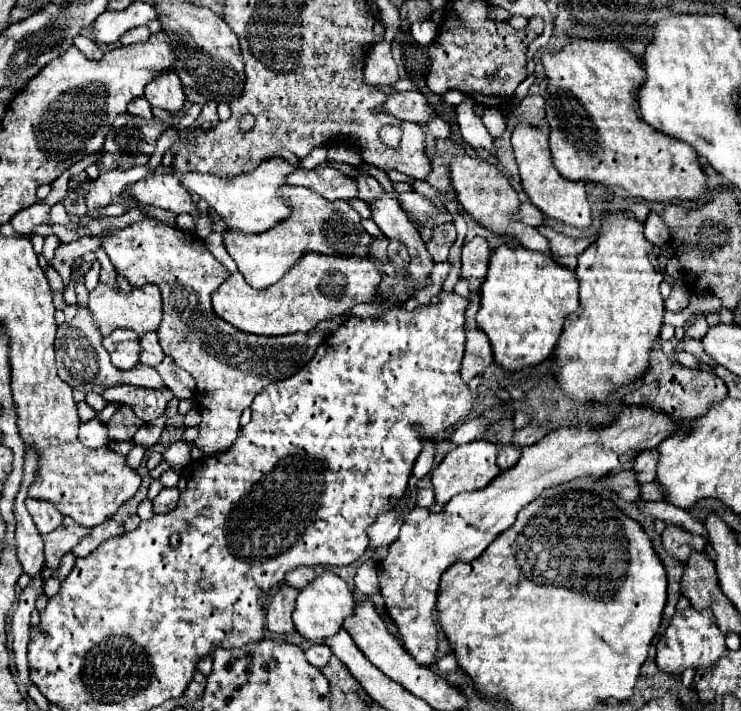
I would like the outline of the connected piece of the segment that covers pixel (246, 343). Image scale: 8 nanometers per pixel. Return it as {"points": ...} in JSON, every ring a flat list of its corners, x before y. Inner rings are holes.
{"points":[[144,218,144,224,138,226,104,230,102,248,116,272,124,274,134,288,144,284,160,286,166,330,158,330,158,340,164,354,172,356,196,380,202,422,194,446,202,456,226,452,238,438,242,410,252,404,254,396,268,384,294,376,312,360,322,342,316,332,290,336,244,334,218,318,212,310,210,294,224,282,228,270,206,250,204,240,194,234,184,234,156,218]]}

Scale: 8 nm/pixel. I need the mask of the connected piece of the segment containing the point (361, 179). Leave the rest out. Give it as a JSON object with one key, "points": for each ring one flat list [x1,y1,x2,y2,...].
{"points":[[354,168,354,174,352,174,354,182,358,182,358,198,364,200,364,202,372,202,376,200,380,194,382,194,382,186,376,178,364,174,360,168]]}

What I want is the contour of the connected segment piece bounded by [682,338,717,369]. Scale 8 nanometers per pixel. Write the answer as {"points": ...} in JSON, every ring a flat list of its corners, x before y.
{"points":[[684,338,684,340,682,340,682,344,684,344,684,350,686,350,686,352,690,352,690,354,694,354,696,358,702,358,704,362,708,362,711,369,714,368,714,366,717,366,714,360,710,360,710,358,704,354,704,348,702,348,700,340,694,340,694,338]]}

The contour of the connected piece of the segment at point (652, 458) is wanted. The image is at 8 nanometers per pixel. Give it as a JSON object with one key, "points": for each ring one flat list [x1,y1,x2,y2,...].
{"points":[[644,450,636,456,634,470,638,474,638,480,644,482,656,482,656,468,658,468,658,450]]}

